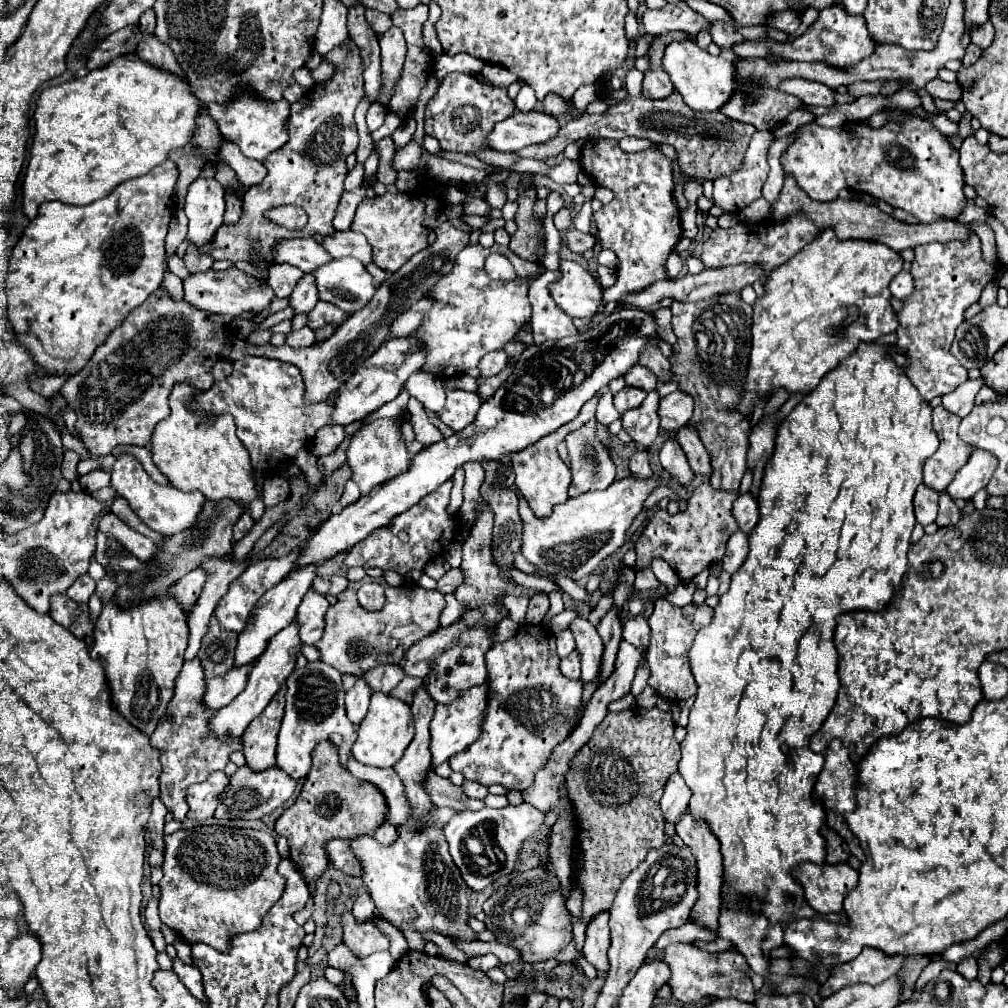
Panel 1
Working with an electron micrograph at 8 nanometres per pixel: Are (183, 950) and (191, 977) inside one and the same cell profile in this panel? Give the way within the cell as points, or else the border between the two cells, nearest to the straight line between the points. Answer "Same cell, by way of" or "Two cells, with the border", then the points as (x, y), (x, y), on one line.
Two cells, with the border (178, 957), (179, 960), (183, 961), (186, 965), (193, 964)

